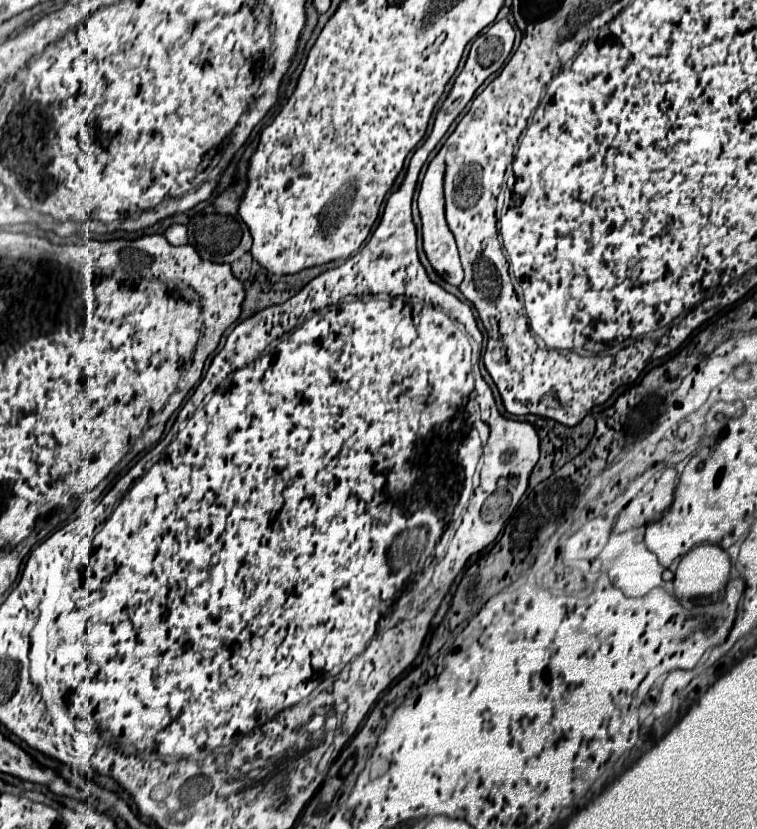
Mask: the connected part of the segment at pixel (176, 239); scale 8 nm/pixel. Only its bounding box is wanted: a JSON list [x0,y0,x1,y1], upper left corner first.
[164,225,188,245]

